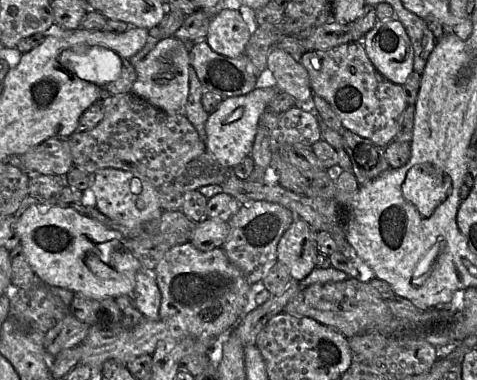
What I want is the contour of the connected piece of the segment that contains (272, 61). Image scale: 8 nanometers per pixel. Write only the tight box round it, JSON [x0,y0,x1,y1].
[267,47,313,104]

